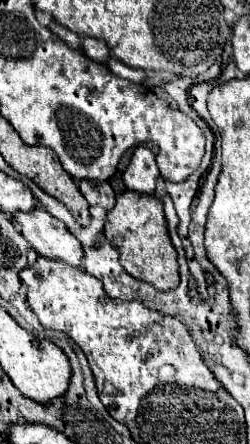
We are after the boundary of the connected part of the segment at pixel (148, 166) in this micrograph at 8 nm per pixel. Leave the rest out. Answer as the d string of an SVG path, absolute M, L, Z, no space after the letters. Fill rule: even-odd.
M138 146L130 158L130 164L126 166L126 172L122 174L124 184L134 192L154 196L158 178L160 178L160 172L158 172L154 154L148 148Z

